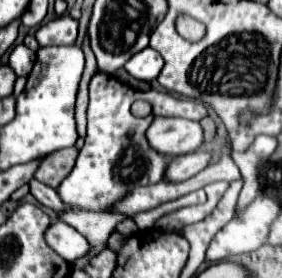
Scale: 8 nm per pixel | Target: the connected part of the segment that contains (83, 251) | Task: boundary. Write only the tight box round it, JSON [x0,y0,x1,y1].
[47,220,93,262]

